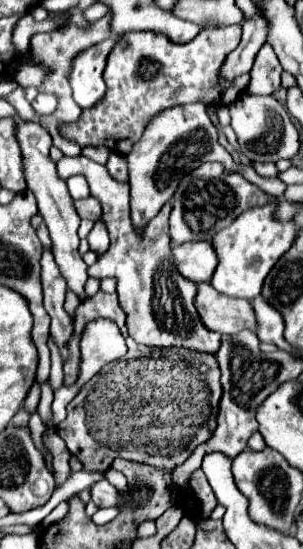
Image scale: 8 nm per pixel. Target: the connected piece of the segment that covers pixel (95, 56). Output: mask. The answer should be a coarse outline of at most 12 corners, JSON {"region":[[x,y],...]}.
{"region":[[120,36],[90,46],[72,60],[68,82],[80,108],[106,94],[104,60]]}

